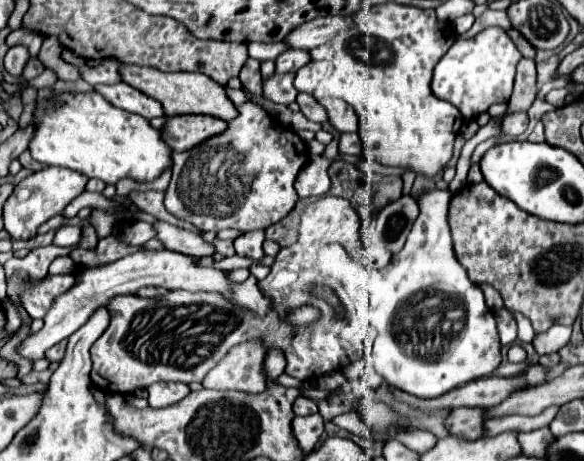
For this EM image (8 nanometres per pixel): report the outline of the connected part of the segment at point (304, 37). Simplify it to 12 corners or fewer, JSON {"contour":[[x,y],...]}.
{"contour":[[319,17],[285,37],[289,49],[311,51],[351,21]]}

